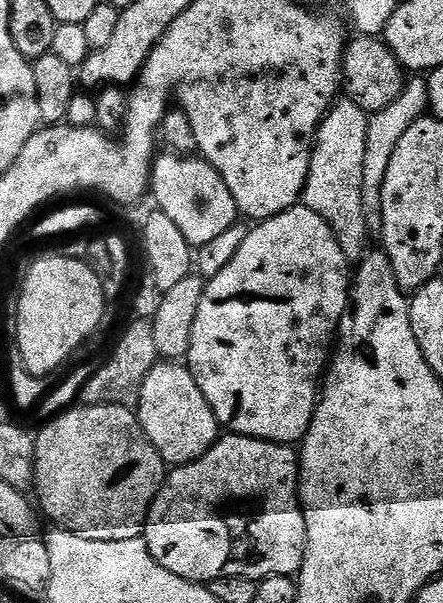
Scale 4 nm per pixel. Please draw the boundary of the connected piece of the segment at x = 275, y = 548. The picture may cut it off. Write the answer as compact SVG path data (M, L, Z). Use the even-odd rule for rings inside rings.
M221 435L212 448L206 450L206 454L202 454L189 464L173 467L167 473L160 491L156 493L156 497L152 499L152 505L148 507L147 517L142 525L142 538L154 558L154 562L158 562L158 566L166 566L166 570L170 570L170 574L178 574L178 578L186 578L196 584L207 586L214 578L226 578L227 576L241 576L257 582L271 576L295 577L302 566L304 547L306 546L306 522L304 521L304 509L300 506L299 478L300 466L295 447L287 444L275 444L273 440L259 440L253 436Z

